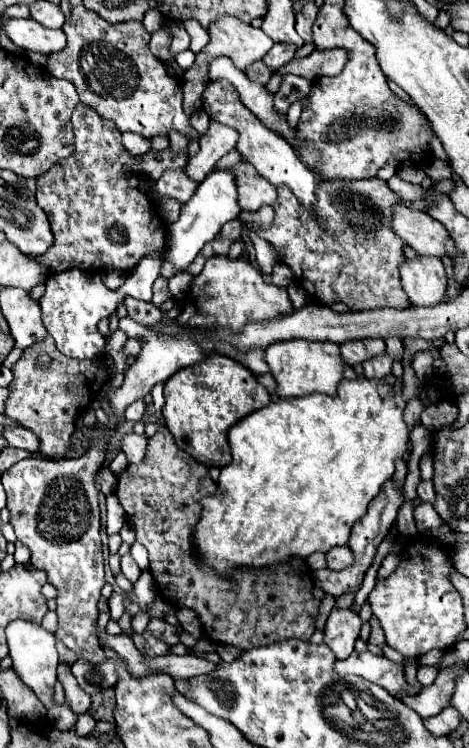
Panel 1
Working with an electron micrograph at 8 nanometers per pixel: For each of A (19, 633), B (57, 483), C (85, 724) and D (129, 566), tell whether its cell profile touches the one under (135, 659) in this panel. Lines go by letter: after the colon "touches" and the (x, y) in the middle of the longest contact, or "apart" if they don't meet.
A: apart
B: touches (97, 632)
C: apart
D: apart

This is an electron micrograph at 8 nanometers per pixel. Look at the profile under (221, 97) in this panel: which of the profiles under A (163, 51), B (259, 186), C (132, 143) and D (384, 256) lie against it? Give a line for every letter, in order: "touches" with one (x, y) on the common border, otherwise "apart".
A: apart
B: touches (261, 174)
C: apart
D: touches (297, 198)

